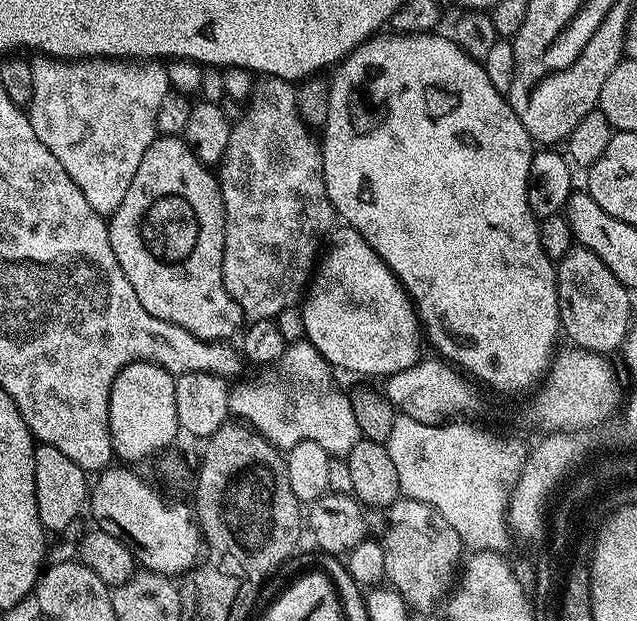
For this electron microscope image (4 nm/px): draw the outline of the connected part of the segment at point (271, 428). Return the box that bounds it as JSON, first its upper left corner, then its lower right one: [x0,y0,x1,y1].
[230,376,360,458]

